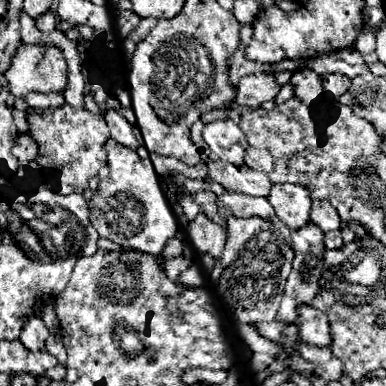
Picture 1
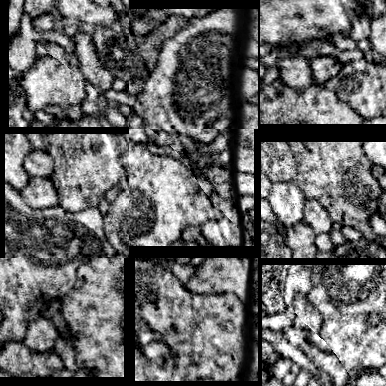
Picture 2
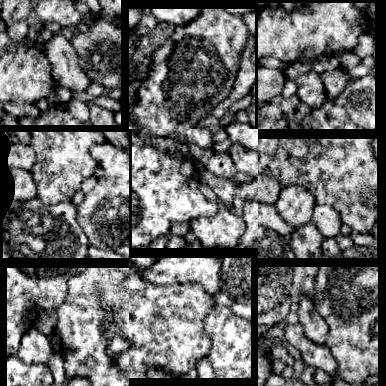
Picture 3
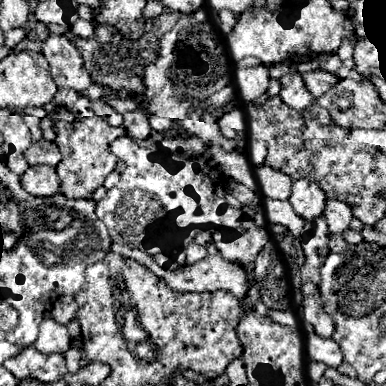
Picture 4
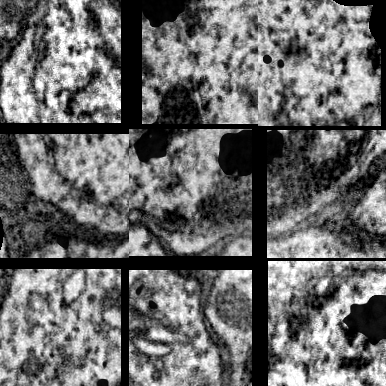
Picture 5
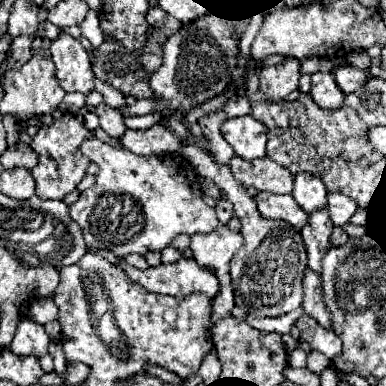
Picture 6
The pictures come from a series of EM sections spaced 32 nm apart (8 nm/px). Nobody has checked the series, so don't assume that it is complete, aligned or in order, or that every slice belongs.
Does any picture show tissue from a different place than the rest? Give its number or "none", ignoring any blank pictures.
5

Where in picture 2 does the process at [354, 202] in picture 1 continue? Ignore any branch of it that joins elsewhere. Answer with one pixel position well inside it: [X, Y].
[309, 147]

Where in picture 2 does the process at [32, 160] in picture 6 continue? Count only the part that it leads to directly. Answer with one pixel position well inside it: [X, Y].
[39, 164]

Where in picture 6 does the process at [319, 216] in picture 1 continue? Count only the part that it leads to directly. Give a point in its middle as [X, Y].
[341, 208]

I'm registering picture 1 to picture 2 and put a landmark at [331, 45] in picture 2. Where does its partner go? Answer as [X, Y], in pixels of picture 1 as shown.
[340, 61]

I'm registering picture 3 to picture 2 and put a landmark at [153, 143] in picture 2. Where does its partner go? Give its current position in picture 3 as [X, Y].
[137, 137]

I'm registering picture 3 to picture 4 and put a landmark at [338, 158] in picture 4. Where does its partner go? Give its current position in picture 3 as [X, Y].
[327, 163]

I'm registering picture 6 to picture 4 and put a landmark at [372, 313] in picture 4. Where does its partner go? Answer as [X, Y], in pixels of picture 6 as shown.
[372, 307]

